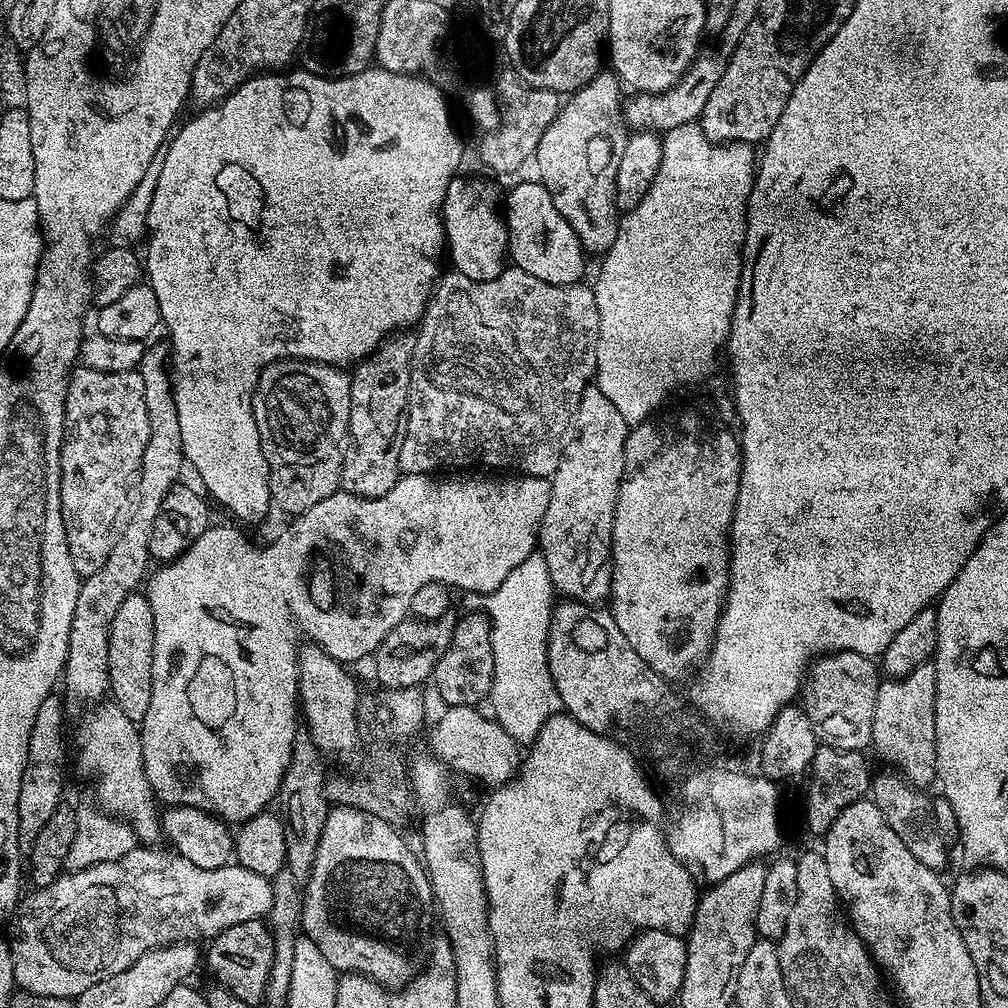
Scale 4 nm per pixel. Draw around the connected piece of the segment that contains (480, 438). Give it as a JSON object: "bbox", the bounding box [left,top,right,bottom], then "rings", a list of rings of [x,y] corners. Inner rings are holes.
{"bbox":[400,266,600,478],"rings":[[[515,266],[505,267],[489,281],[474,281],[455,270],[449,273],[449,276],[444,274],[439,277],[438,287],[428,301],[428,309],[424,312],[422,327],[419,329],[421,332],[418,332],[419,339],[412,351],[412,398],[408,406],[408,437],[404,440],[400,455],[400,471],[404,474],[432,474],[437,471],[435,468],[460,470],[463,464],[489,464],[492,470],[511,470],[516,474],[550,478],[558,470],[562,445],[573,427],[578,402],[593,383],[596,374],[600,329],[596,289],[589,285],[587,288],[584,282],[551,284]]]}

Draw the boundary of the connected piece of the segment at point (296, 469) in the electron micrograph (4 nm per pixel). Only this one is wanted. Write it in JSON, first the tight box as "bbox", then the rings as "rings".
{"bbox":[252,360,352,514],"rings":[[[277,360],[276,363],[268,365],[260,373],[260,380],[256,383],[256,390],[252,394],[252,417],[260,431],[260,445],[264,451],[264,457],[268,463],[268,490],[270,500],[284,512],[299,514],[310,510],[310,506],[318,506],[322,498],[330,498],[340,488],[340,475],[344,465],[344,452],[348,449],[348,427],[350,426],[350,390],[352,381],[349,373],[343,367],[334,364],[319,364],[316,360]]]}

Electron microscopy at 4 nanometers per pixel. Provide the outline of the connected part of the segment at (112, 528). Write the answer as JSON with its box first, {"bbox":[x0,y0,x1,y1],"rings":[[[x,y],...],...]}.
{"bbox":[60,366,150,578],"rings":[[[76,366],[73,367],[72,375],[68,377],[68,389],[64,403],[64,445],[60,447],[60,509],[64,515],[64,529],[70,550],[70,562],[74,562],[74,570],[82,578],[90,574],[98,574],[98,570],[102,570],[106,558],[110,558],[110,550],[114,550],[118,538],[122,538],[122,530],[126,530],[126,522],[132,513],[134,493],[137,491],[140,479],[142,454],[146,450],[150,438],[149,415],[146,412],[146,399],[143,394],[146,380],[144,376],[140,377],[139,374],[140,372],[136,370],[131,372],[103,372],[102,370]]]}

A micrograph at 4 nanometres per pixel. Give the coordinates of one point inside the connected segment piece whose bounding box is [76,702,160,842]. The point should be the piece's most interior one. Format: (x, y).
(108, 744)

